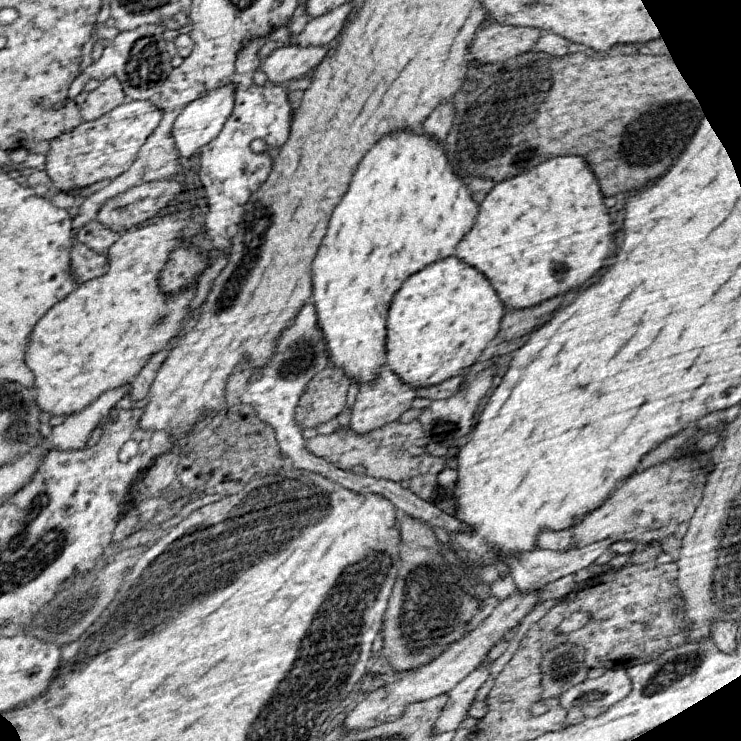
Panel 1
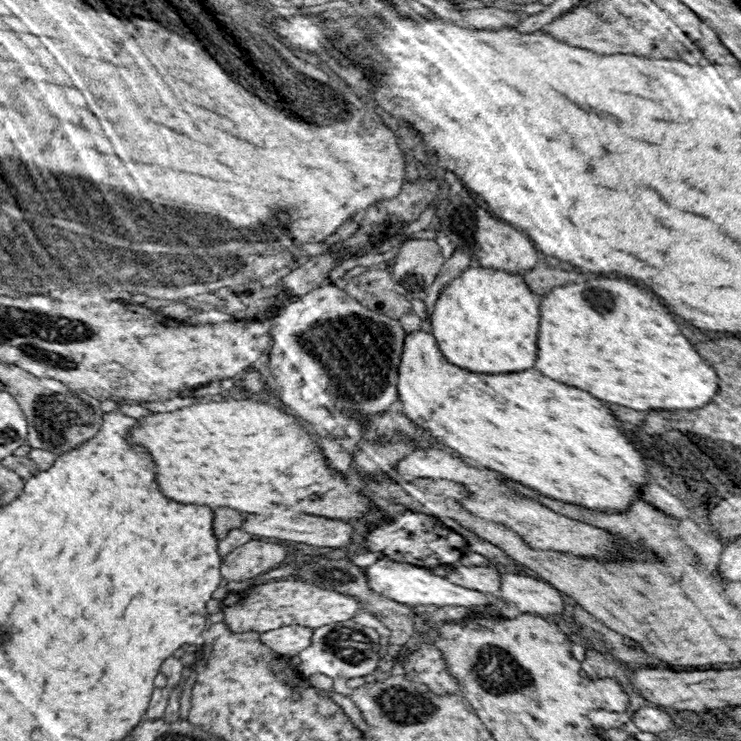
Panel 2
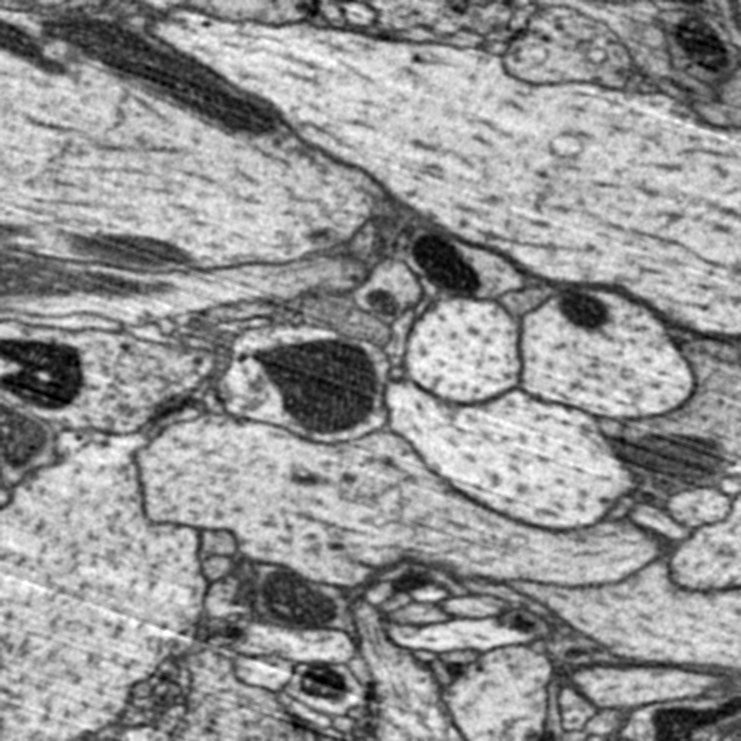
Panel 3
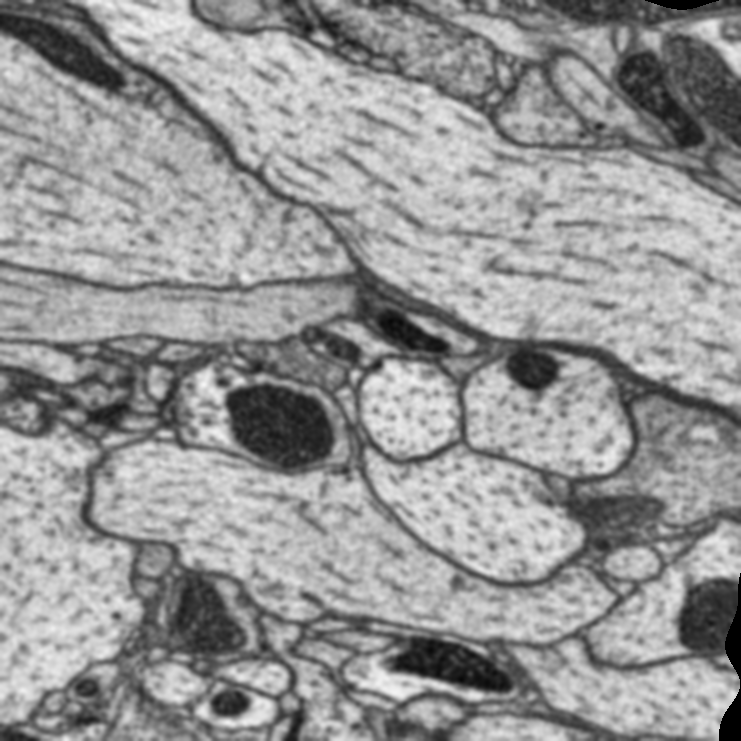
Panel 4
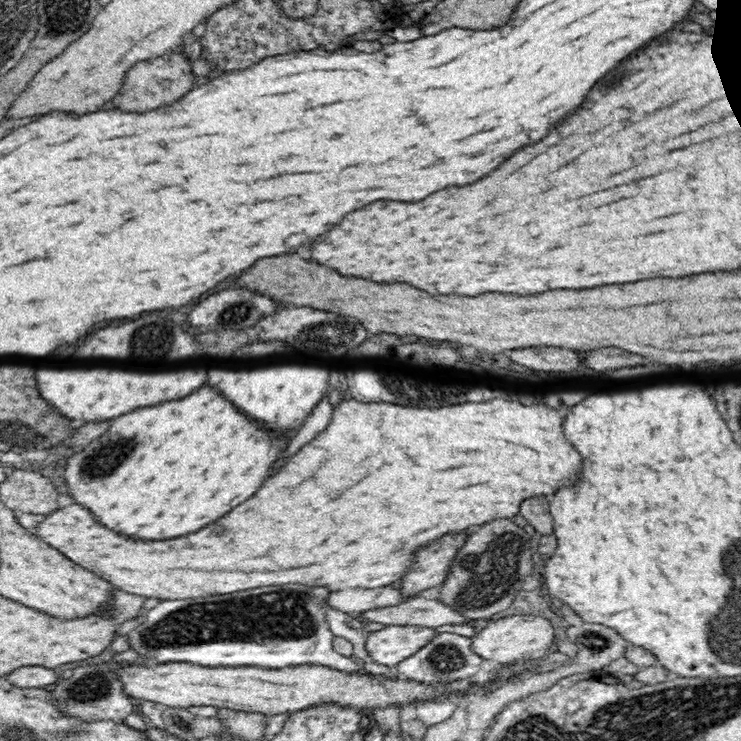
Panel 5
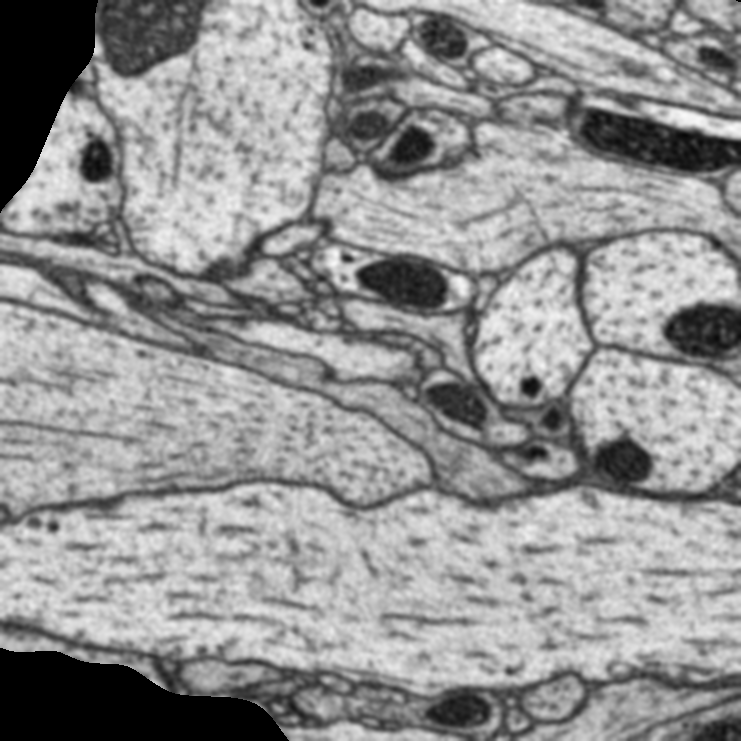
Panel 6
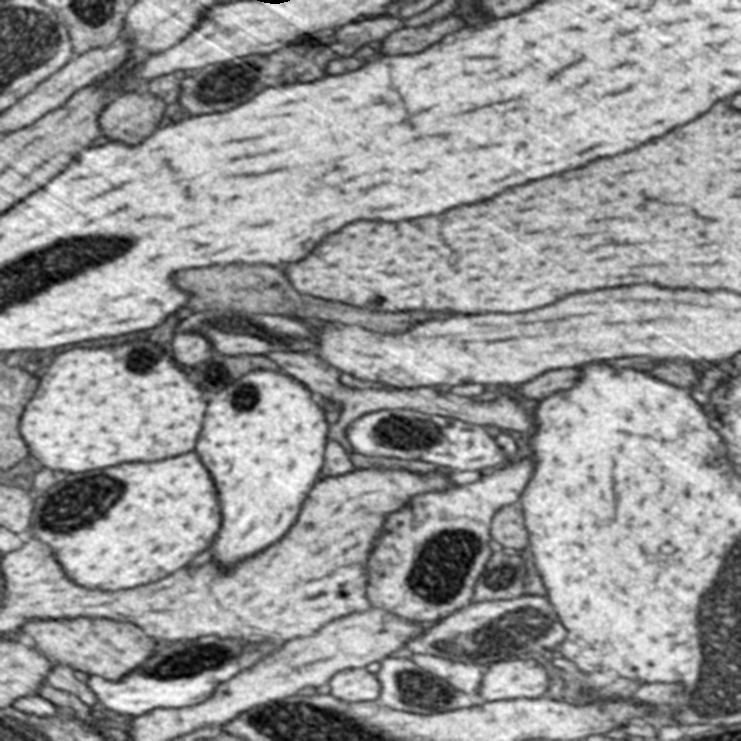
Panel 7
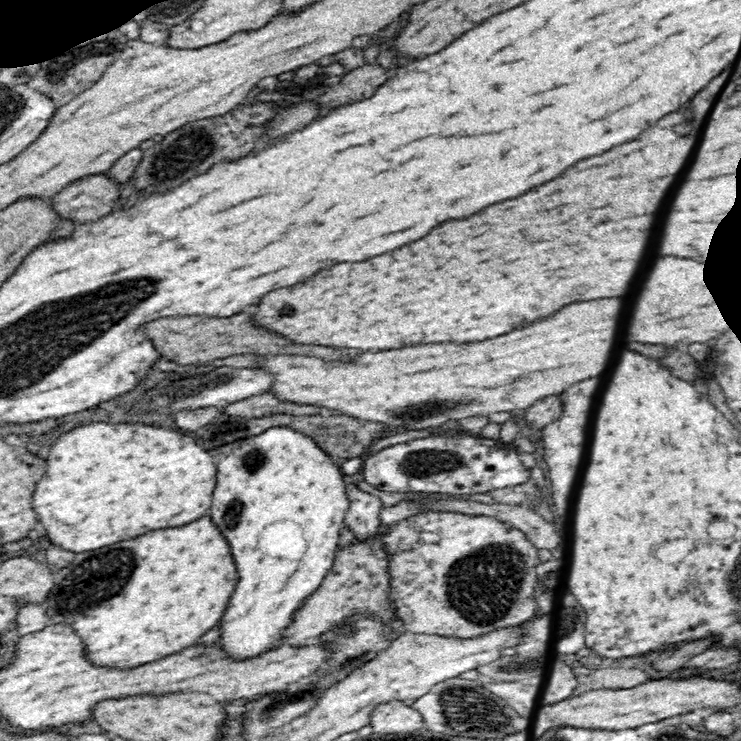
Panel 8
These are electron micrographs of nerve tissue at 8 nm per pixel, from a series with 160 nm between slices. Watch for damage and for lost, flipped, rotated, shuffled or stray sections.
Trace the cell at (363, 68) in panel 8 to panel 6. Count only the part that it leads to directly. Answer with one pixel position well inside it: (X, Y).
(210, 675)

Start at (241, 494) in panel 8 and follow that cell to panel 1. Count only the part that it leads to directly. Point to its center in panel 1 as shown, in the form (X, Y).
(443, 319)

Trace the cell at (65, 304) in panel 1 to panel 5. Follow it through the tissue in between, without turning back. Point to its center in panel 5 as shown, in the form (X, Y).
(386, 477)

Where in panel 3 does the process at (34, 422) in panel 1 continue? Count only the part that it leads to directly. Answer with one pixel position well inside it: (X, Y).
(21, 442)

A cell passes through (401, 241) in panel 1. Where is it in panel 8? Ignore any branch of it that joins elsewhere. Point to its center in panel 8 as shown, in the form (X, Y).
(132, 602)

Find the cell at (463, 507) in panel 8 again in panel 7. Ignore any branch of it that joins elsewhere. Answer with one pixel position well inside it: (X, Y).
(510, 530)

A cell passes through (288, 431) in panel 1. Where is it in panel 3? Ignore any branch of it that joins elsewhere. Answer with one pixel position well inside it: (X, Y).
(328, 388)

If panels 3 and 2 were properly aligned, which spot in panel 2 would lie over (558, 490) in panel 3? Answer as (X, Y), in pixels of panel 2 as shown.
(595, 483)

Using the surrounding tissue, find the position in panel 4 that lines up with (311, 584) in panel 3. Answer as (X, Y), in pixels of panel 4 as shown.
(247, 611)

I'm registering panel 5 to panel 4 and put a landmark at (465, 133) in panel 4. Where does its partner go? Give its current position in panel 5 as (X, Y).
(246, 92)

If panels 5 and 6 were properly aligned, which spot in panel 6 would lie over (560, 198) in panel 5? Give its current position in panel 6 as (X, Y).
(194, 441)

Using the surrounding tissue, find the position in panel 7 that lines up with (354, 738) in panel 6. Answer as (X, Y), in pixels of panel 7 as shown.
(325, 10)

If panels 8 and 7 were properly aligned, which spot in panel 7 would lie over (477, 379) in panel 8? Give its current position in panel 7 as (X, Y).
(464, 357)

